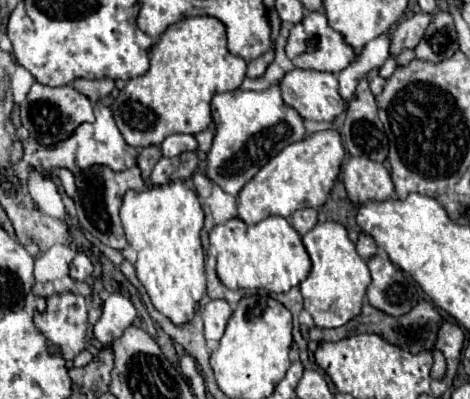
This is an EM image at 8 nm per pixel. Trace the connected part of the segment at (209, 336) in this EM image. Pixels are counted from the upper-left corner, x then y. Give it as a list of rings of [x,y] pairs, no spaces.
[[[226,300],[208,302],[202,308],[202,322],[204,322],[206,340],[220,340],[230,316],[232,316],[232,308]]]

